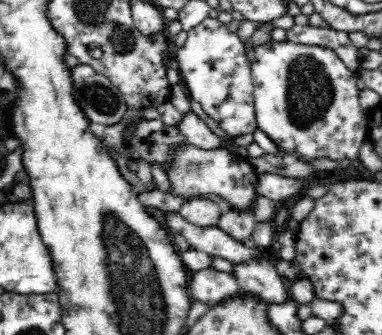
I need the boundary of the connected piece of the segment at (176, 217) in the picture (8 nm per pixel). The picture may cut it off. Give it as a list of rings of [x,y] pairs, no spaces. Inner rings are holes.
[[[169,211],[166,214],[164,228],[171,234],[182,234],[190,243],[190,248],[212,257],[224,258],[233,264],[261,255],[261,249],[246,247],[241,241],[226,234],[220,227],[192,225],[178,211]]]

